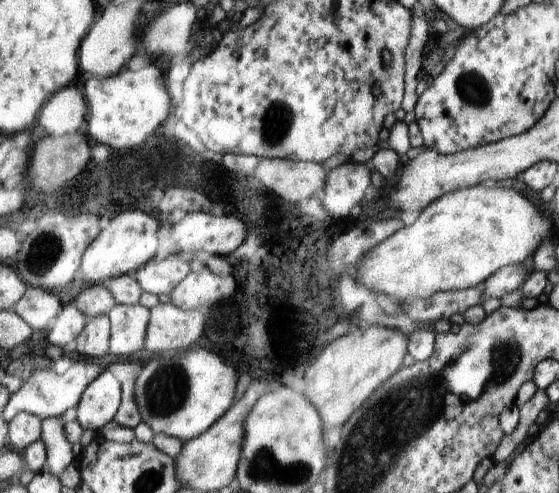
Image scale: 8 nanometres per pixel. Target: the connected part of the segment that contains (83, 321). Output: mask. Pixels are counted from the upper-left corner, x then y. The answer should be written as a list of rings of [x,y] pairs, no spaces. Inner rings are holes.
[[[76,303],[68,305],[59,314],[49,329],[50,342],[56,346],[66,346],[74,340],[78,340],[81,334],[87,329],[90,318],[85,312],[79,309]]]

